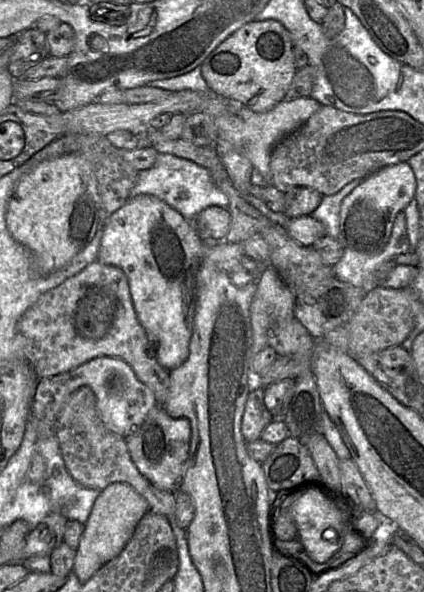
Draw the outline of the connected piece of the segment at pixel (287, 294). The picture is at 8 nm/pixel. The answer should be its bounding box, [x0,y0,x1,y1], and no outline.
[250,267,314,370]

